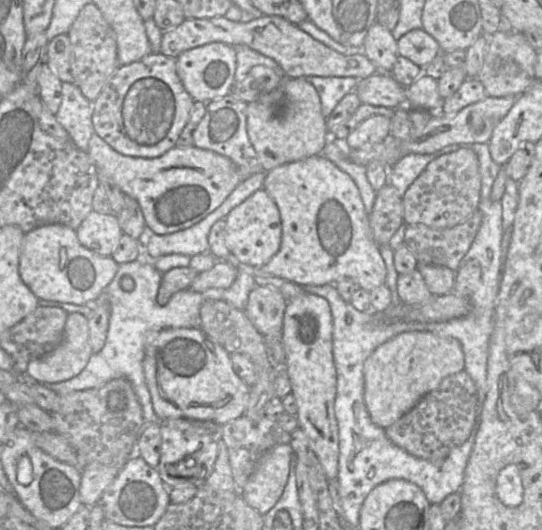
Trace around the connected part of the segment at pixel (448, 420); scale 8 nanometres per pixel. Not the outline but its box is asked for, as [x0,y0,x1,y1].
[385,370,476,466]

